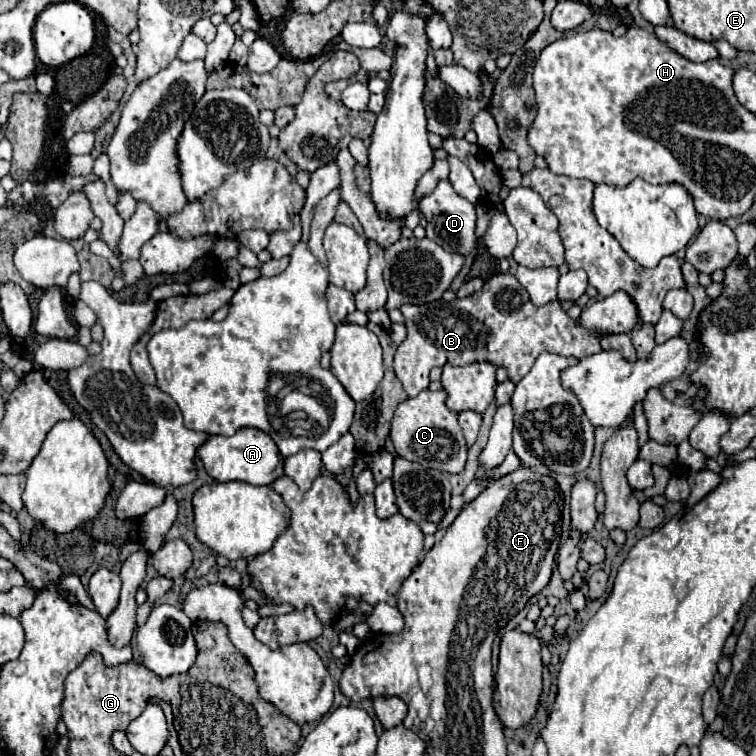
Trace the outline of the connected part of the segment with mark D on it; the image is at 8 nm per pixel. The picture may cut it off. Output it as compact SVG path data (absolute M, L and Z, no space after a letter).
M447 179L439 181L431 195L419 199L419 211L427 219L427 237L443 249L467 255L475 247L475 207L459 197Z

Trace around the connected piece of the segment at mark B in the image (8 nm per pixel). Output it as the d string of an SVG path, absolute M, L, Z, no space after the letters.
M511 273L487 277L481 291L465 299L453 299L449 303L435 301L421 307L403 305L401 311L405 315L407 339L395 353L395 373L409 397L429 387L429 371L435 365L489 361L497 367L505 367L511 381L519 381L543 351L577 359L601 351L599 339L579 327L577 321L569 319L559 301L551 301L543 307L533 305L527 291Z

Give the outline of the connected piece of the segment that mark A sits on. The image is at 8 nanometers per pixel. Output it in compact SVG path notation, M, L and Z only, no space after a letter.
M239 429L235 435L213 435L207 437L197 449L197 457L203 461L205 471L219 483L225 481L245 481L251 485L271 485L277 477L283 475L283 457L273 443L273 439L259 429Z

